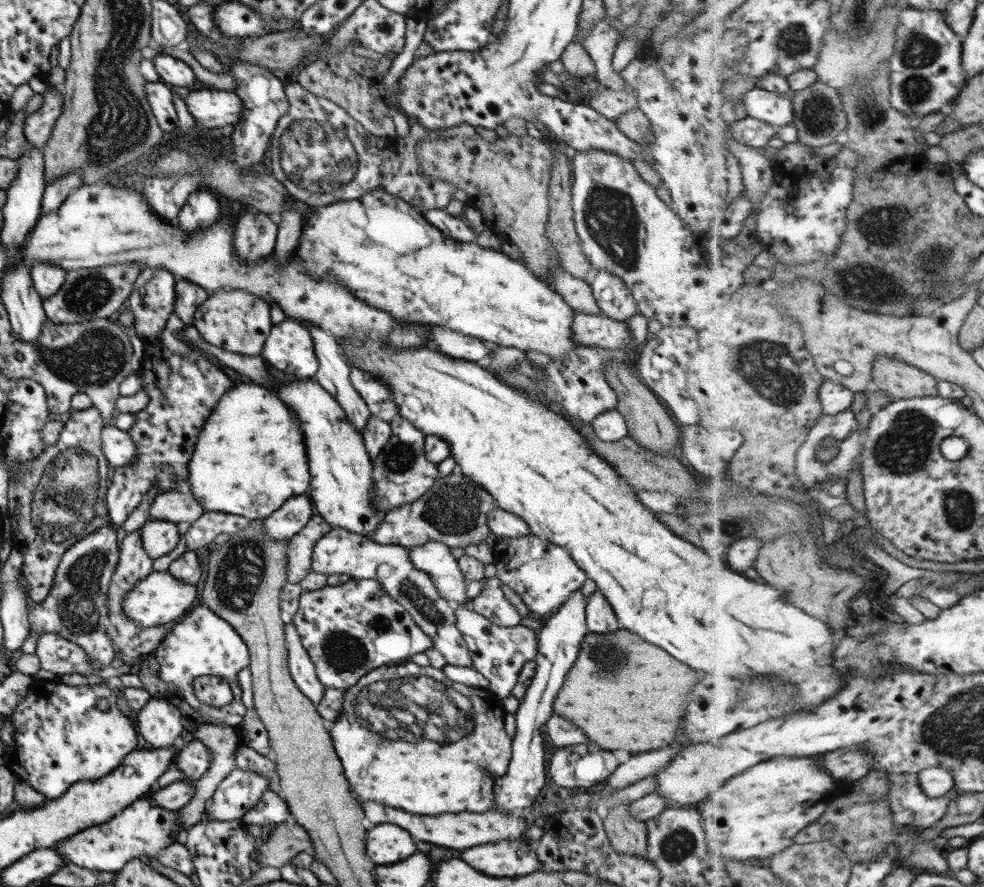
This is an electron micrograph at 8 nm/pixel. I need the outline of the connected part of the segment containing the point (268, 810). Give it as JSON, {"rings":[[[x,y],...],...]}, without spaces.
{"rings":[[[266,791],[264,794],[261,794],[259,801],[257,801],[255,805],[243,813],[240,821],[243,822],[246,827],[249,826],[249,824],[271,824],[274,827],[279,823],[285,822],[289,815],[287,804],[285,804],[278,795]]]}

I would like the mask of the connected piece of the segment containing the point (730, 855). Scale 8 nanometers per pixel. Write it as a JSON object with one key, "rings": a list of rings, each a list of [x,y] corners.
{"rings":[[[821,755],[807,756],[801,758],[791,758],[787,756],[777,756],[773,759],[767,760],[763,763],[758,763],[757,766],[750,768],[743,775],[735,776],[726,783],[722,791],[720,792],[718,788],[713,788],[711,794],[708,798],[703,801],[699,801],[693,806],[697,812],[701,815],[701,824],[705,834],[705,845],[706,850],[711,857],[722,857],[725,860],[738,861],[743,863],[749,863],[749,860],[771,860],[778,853],[783,852],[793,844],[795,836],[799,834],[804,828],[807,828],[810,824],[813,824],[816,820],[822,817],[822,814],[833,804],[837,798],[843,799],[843,795],[846,793],[847,783],[841,782],[837,778],[834,778],[827,768],[822,765]]]}

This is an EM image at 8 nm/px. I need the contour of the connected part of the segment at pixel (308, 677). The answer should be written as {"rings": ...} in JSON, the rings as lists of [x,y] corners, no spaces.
{"rings":[[[292,623],[283,627],[285,634],[285,648],[287,650],[287,666],[291,680],[297,685],[314,705],[323,697],[324,686],[317,680],[313,663],[309,655],[301,646],[299,635]]]}

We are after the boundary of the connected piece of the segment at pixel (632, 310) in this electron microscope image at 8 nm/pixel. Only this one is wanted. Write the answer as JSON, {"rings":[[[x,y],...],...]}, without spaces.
{"rings":[[[595,271],[588,280],[592,296],[600,314],[616,321],[623,321],[637,314],[636,305],[627,286],[609,272]]]}

